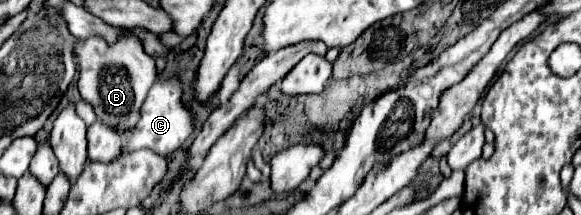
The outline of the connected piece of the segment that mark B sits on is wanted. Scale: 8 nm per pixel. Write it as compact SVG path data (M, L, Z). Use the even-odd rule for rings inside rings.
M124 30L116 42L106 42L102 36L90 36L74 42L74 58L78 62L78 88L80 96L90 102L96 110L96 116L104 124L112 124L120 134L132 124L136 124L138 110L156 82L156 64L154 58L144 52L142 40L130 30Z

